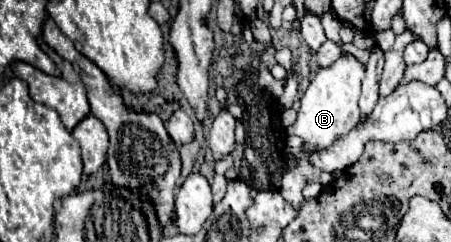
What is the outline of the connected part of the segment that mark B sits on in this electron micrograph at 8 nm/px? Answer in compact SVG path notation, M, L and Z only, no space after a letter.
M341 53L341 57L329 67L319 67L313 75L307 91L301 97L297 123L287 131L301 135L311 149L329 147L339 135L347 133L359 121L359 95L363 81L363 65L351 53Z

